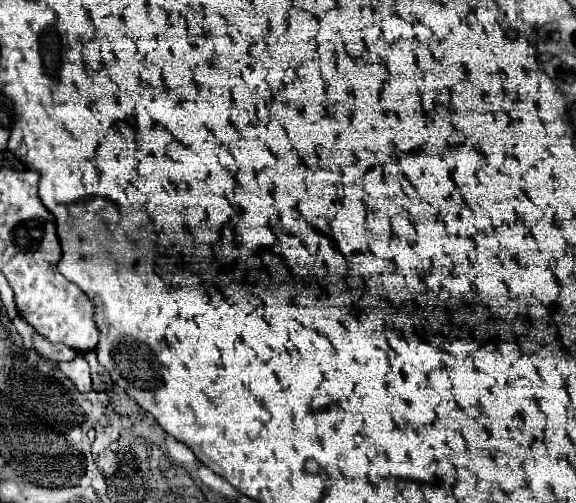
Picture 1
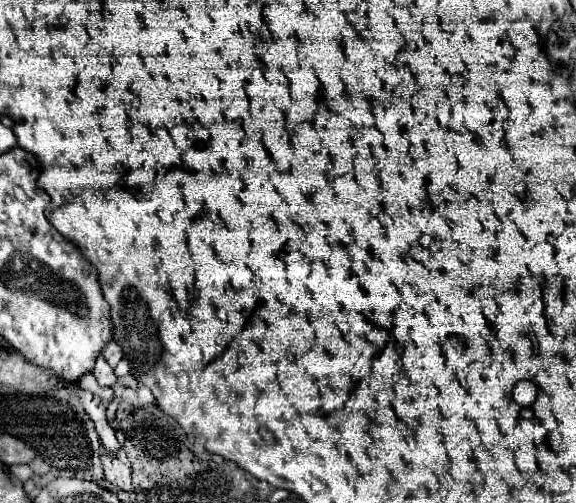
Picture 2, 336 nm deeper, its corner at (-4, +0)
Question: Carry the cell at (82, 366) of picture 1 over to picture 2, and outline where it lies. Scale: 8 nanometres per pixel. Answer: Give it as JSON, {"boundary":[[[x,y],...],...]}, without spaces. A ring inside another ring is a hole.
{"boundary":[[[103,356],[97,358],[97,364],[95,364],[95,370],[93,370],[99,386],[113,386],[115,384],[115,374],[113,374],[113,368],[105,362]]]}

